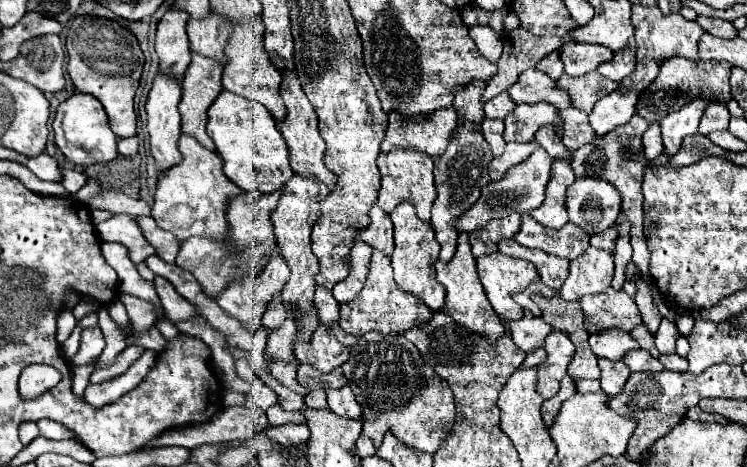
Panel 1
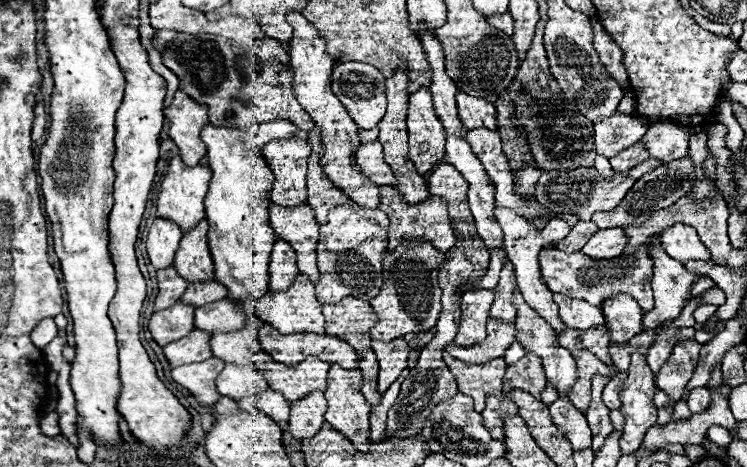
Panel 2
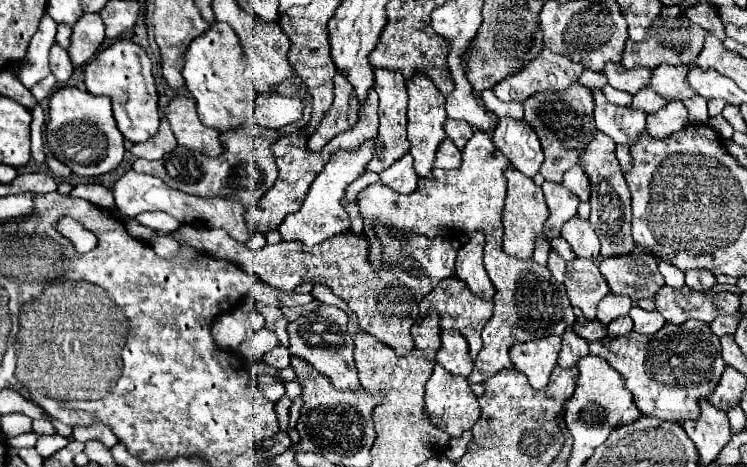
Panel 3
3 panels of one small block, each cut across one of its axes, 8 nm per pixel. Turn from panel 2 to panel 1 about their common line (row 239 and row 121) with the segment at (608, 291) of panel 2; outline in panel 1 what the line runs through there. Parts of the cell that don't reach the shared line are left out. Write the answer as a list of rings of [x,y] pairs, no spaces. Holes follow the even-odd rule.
[[[670,58],[662,64],[658,78],[640,94],[636,112],[646,118],[648,122],[660,122],[670,112],[686,106],[690,100],[706,98],[710,102],[728,104],[730,96],[730,64],[716,62],[716,60],[688,60],[688,58]]]

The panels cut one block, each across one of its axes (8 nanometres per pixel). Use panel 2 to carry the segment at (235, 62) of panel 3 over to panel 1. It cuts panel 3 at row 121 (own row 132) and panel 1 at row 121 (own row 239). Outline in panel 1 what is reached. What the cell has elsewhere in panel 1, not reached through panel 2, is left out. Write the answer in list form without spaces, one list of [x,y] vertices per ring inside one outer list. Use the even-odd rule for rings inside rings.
[[[224,90],[208,108],[208,136],[224,160],[224,174],[244,190],[274,192],[294,174],[288,164],[288,148],[278,132],[274,116],[258,102]]]

